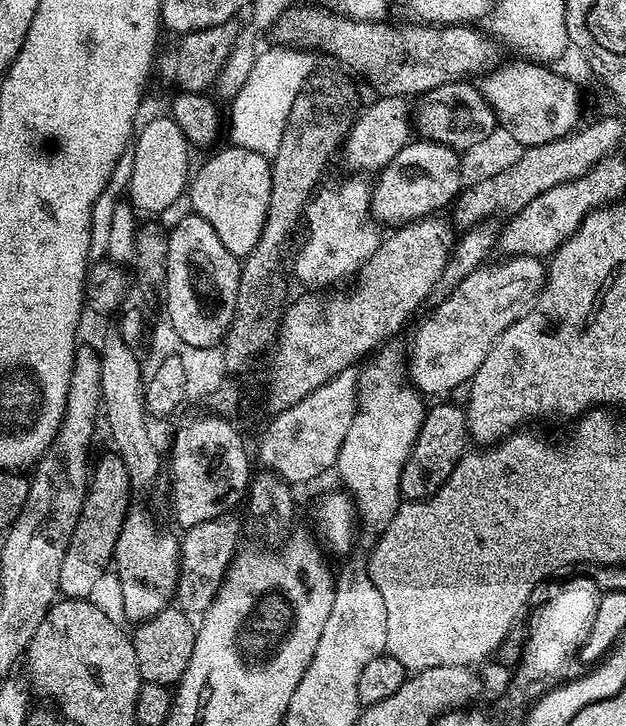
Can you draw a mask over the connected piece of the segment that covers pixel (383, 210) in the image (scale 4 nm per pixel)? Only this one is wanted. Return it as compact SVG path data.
M416 138L398 154L378 174L380 181L372 187L372 214L381 225L399 226L423 220L426 216L437 215L453 203L462 191L460 179L459 151L437 141Z

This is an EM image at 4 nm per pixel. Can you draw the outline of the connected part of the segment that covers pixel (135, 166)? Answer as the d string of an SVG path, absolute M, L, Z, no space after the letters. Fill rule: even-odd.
M158 116L141 125L134 140L132 151L132 172L130 174L130 195L128 200L141 213L164 212L180 198L183 199L190 183L190 143L180 126L170 116Z

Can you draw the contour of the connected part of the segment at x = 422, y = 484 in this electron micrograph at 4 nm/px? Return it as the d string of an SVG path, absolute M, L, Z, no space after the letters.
M436 402L436 404L427 409L424 413L424 421L421 429L418 430L417 440L414 442L410 450L409 457L406 458L405 466L402 467L400 494L405 501L424 500L427 496L433 496L439 488L446 482L446 478L450 478L450 474L454 470L454 466L463 458L466 449L470 444L468 434L468 414L463 407L460 408L456 404L440 404L444 402Z

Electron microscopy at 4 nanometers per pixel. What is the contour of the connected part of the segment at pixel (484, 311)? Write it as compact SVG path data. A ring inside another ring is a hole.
M513 256L501 261L501 264L485 263L474 270L474 274L462 278L454 291L438 307L431 309L427 313L429 316L417 326L416 333L412 336L412 345L406 351L406 376L418 393L428 398L440 398L443 397L440 396L443 392L452 392L459 384L467 385L478 366L486 362L486 354L490 354L494 342L498 342L501 334L514 326L518 318L525 316L536 301L540 287L544 285L545 261L539 256Z

